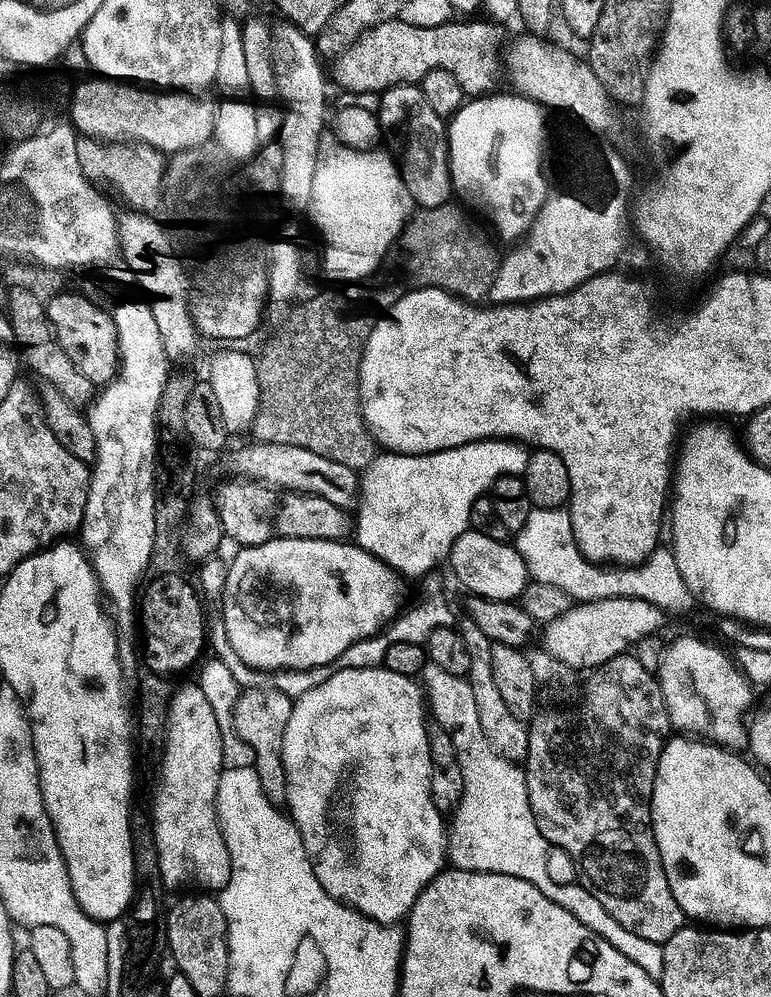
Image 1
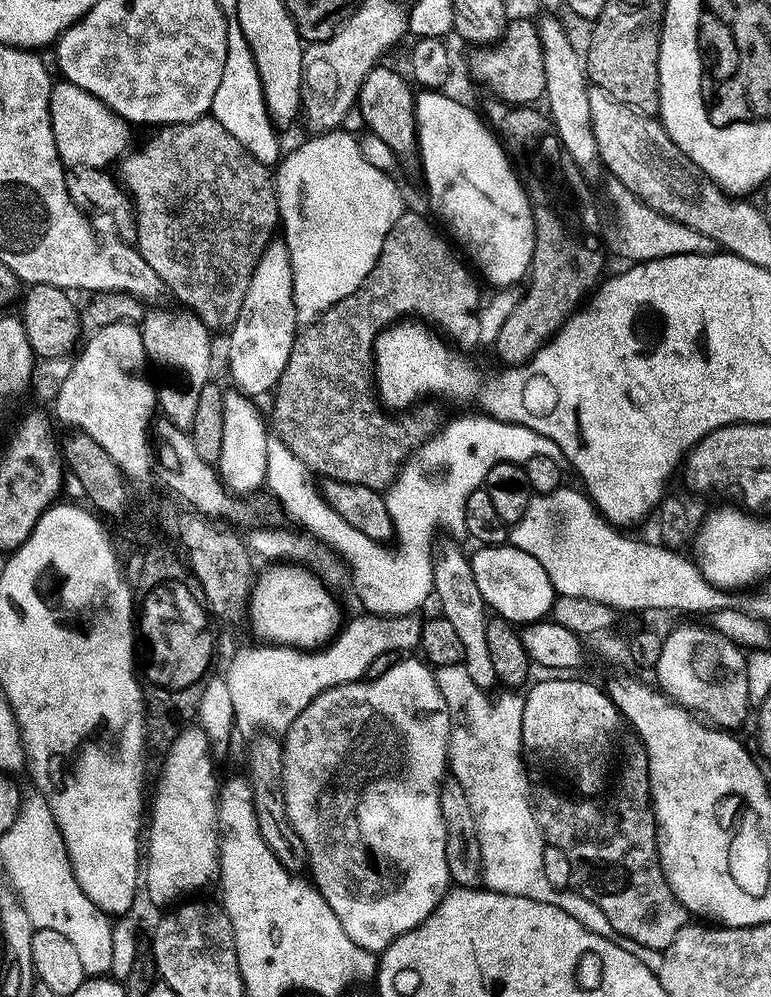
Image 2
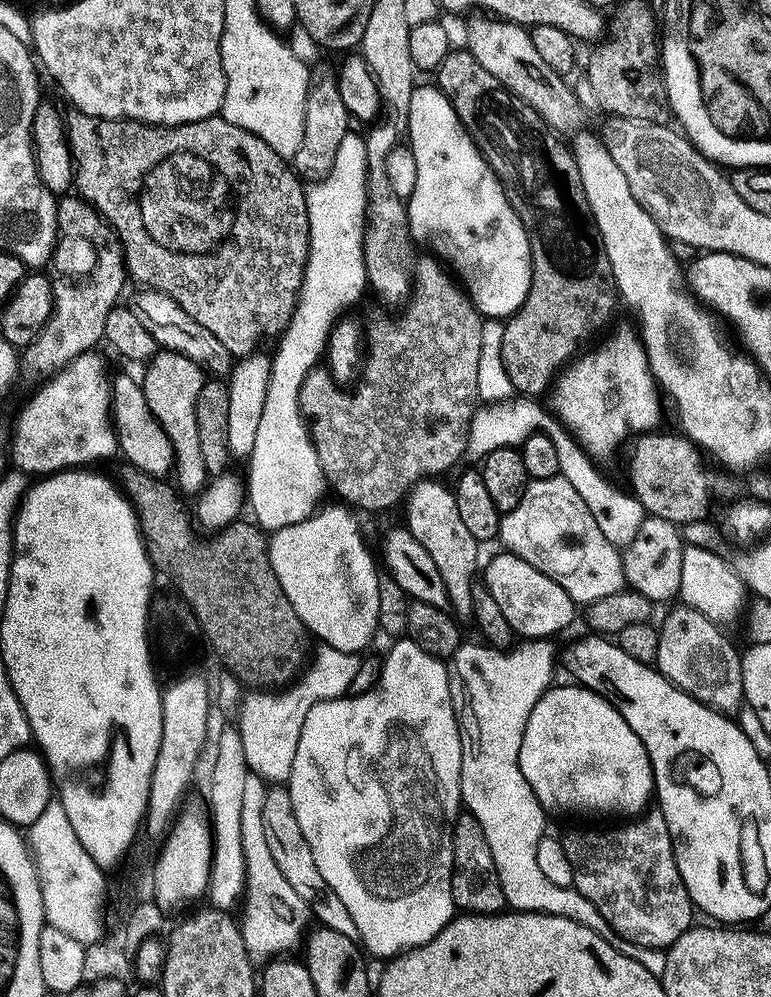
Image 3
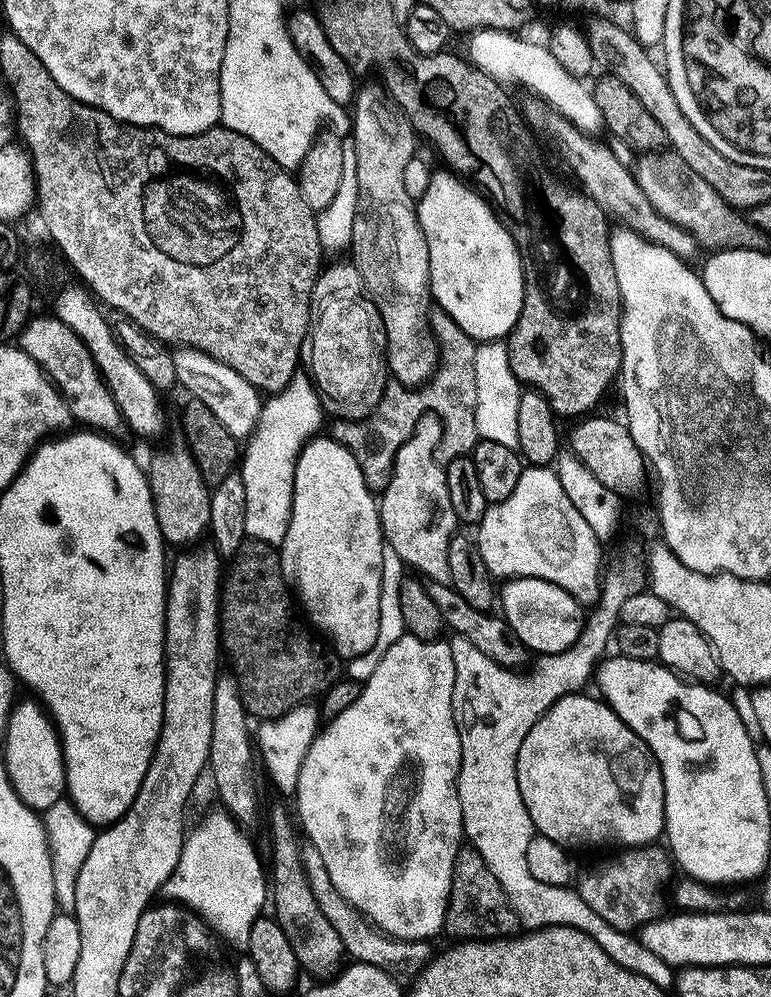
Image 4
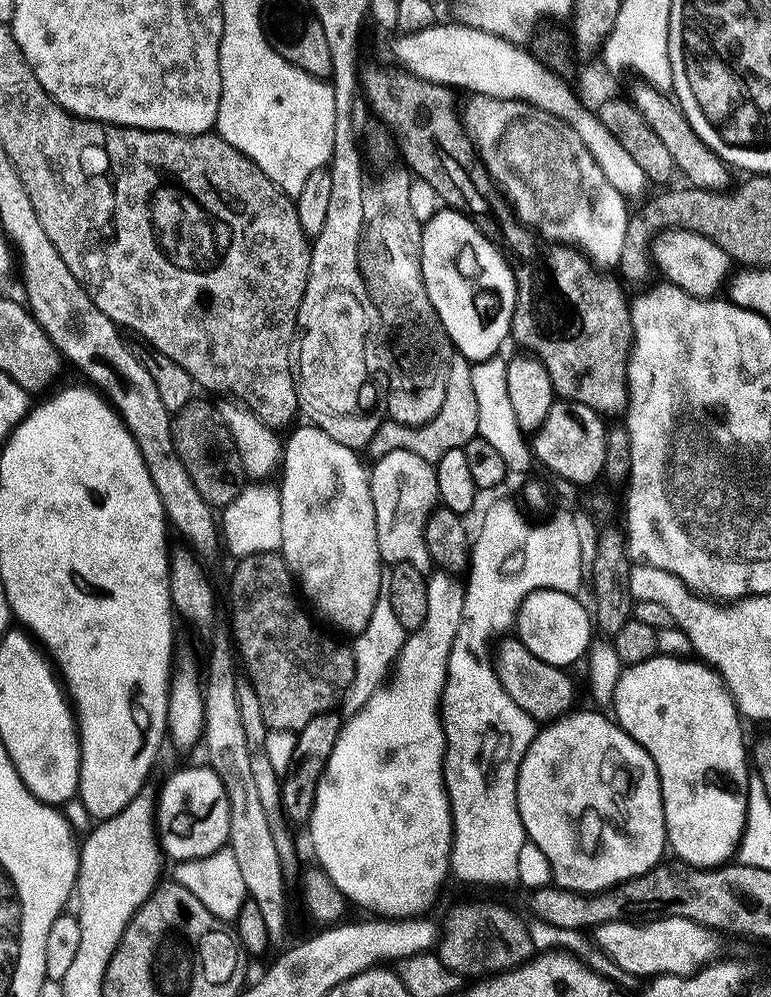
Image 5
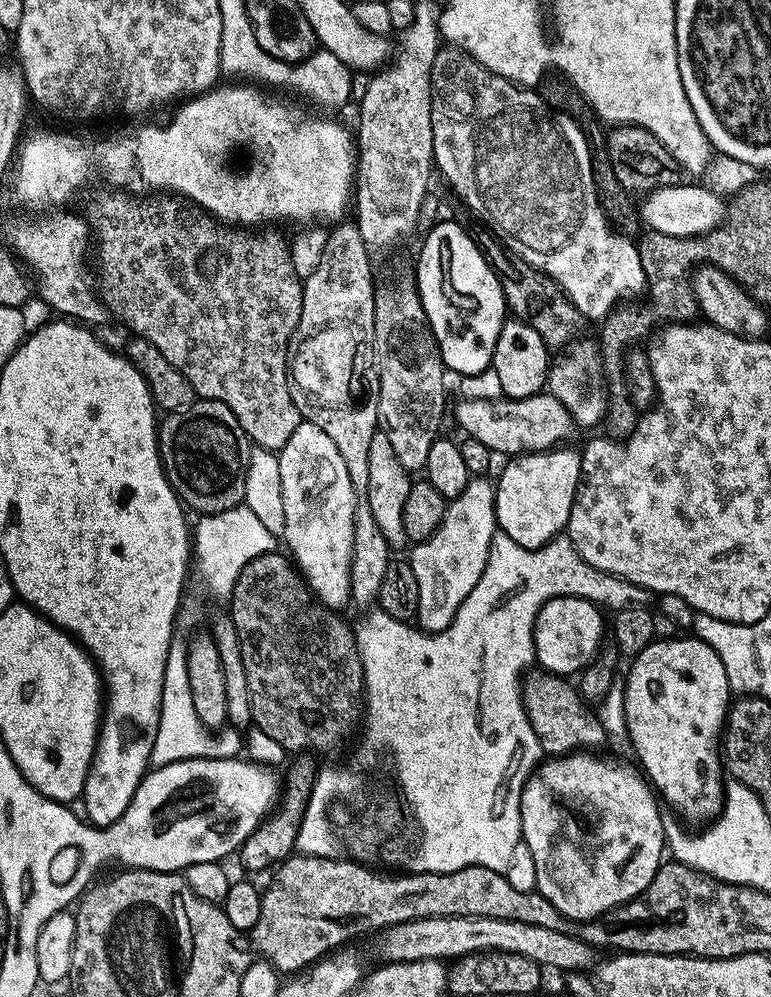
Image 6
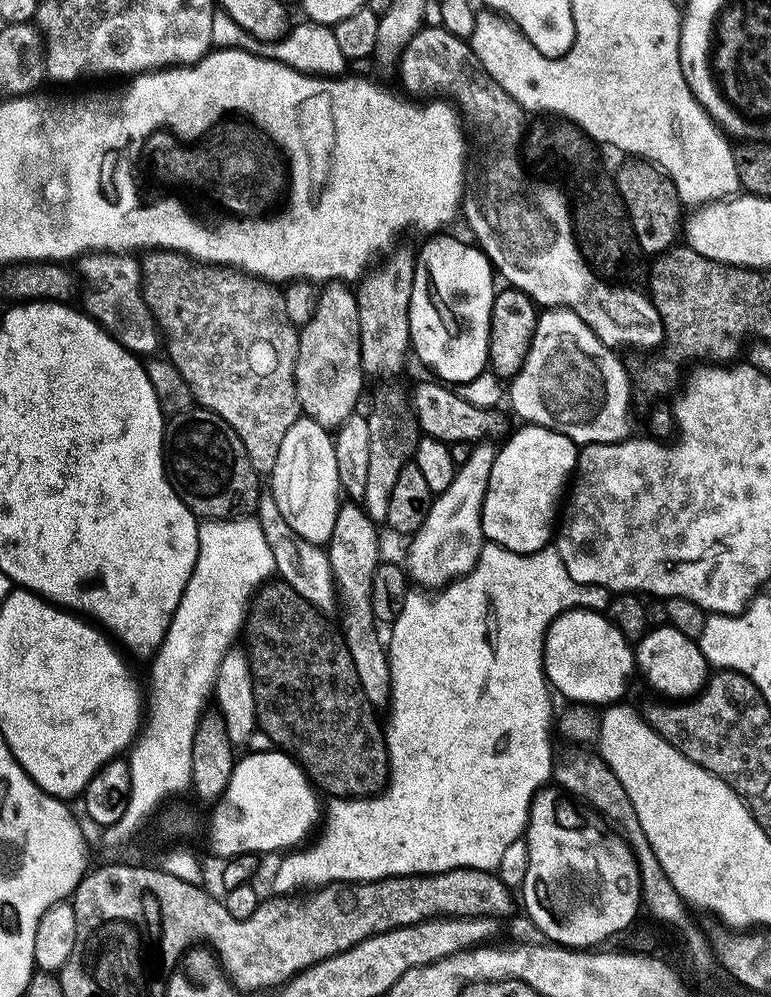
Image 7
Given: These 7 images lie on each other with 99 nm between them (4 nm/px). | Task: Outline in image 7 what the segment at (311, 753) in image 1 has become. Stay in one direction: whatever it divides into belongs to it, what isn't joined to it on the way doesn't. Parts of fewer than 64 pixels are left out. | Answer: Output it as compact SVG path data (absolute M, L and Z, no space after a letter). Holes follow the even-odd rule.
M477 443L470 454L470 462L457 467L454 486L433 499L432 509L422 530L418 530L409 543L413 544L408 548L406 571L413 585L440 590L461 576L470 575L476 568L486 543L482 530L482 510L498 451L497 445L488 443Z

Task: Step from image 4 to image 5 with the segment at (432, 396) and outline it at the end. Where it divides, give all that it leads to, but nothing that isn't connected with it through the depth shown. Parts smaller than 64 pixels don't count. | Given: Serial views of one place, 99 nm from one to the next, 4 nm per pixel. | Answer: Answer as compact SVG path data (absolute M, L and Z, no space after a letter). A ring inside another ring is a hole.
M458 374L449 379L446 402L443 403L437 418L421 428L408 428L389 420L383 421L378 434L369 444L368 454L371 454L371 459L377 460L399 449L406 449L407 452L413 452L428 464L435 466L447 453L465 448L470 441L478 437L478 398L475 397L473 378L470 374Z

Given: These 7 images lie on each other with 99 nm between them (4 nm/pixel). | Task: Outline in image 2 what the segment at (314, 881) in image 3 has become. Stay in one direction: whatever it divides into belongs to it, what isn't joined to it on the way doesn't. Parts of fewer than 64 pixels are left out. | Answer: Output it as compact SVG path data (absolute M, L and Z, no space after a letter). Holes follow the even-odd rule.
M264 734L259 737L256 745L251 745L252 761L248 768L252 771L252 805L260 826L262 838L270 846L276 857L293 874L300 874L309 867L308 851L302 838L294 830L290 822L290 814L286 810L286 758L283 743L275 735ZM277 740L277 741L276 741ZM304 868L304 869L303 869Z

